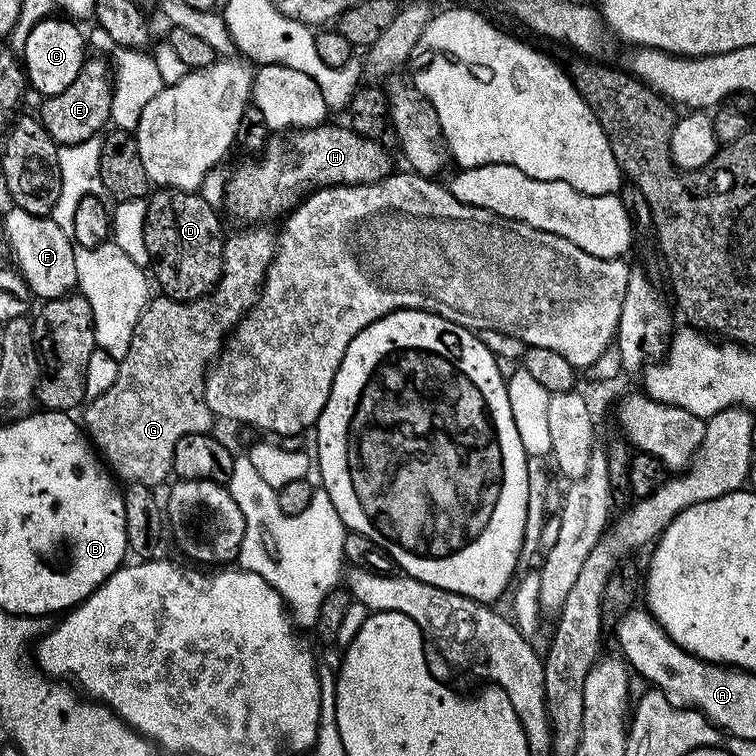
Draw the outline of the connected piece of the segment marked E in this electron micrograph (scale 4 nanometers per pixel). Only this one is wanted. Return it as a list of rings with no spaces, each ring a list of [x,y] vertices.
[[[104,58],[85,59],[78,78],[62,90],[62,94],[43,97],[43,104],[38,109],[38,119],[44,124],[50,138],[60,146],[77,144],[99,137],[111,121],[111,96],[113,89],[113,69]]]

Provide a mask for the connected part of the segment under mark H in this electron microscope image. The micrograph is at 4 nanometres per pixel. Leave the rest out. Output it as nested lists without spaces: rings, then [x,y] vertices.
[[[323,122],[316,127],[297,128],[285,131],[283,135],[273,135],[265,145],[263,151],[255,157],[256,164],[240,164],[233,172],[230,172],[230,175],[227,177],[226,209],[228,208],[229,214],[240,223],[240,226],[256,226],[261,222],[272,222],[268,220],[274,219],[280,211],[283,213],[285,210],[291,209],[301,197],[317,188],[330,188],[338,184],[373,184],[392,175],[394,171],[392,156],[388,153],[389,149],[385,145],[381,144],[378,140],[371,140],[365,136],[358,135],[358,133],[352,131],[351,127],[344,126],[344,128],[339,128],[338,125],[330,123]]]

